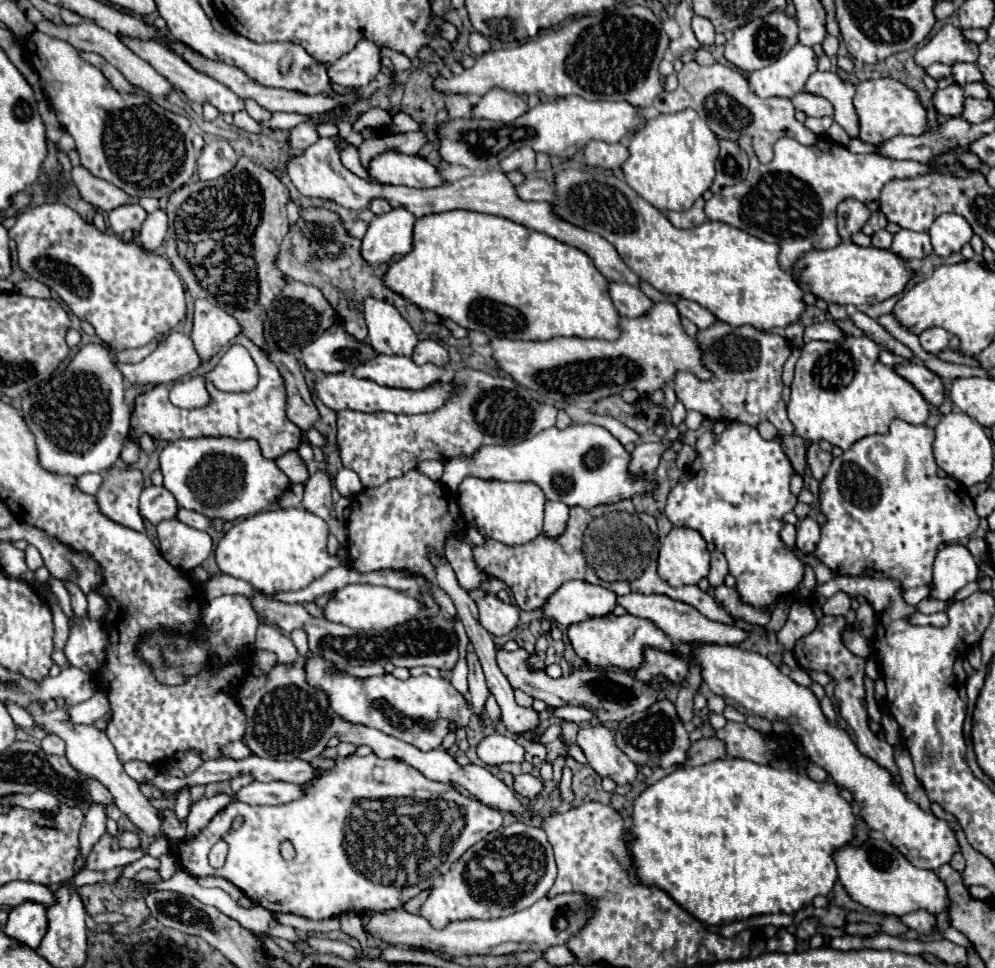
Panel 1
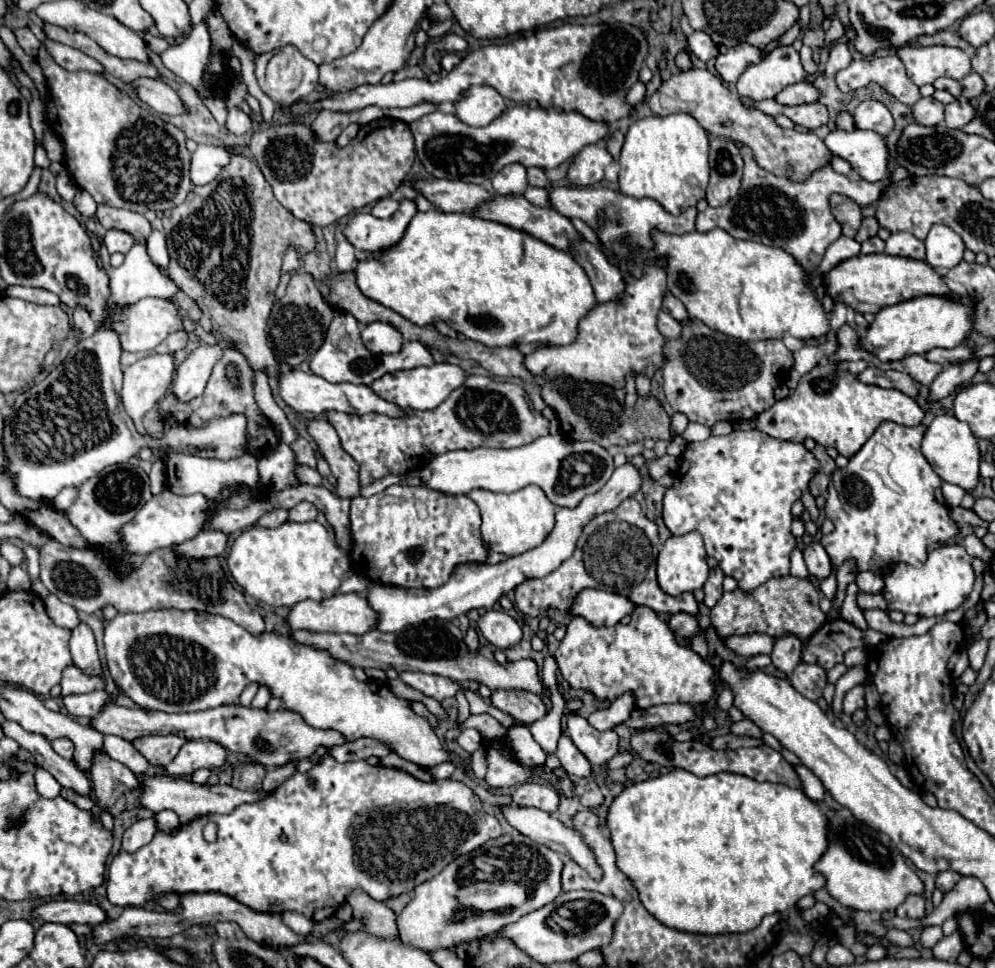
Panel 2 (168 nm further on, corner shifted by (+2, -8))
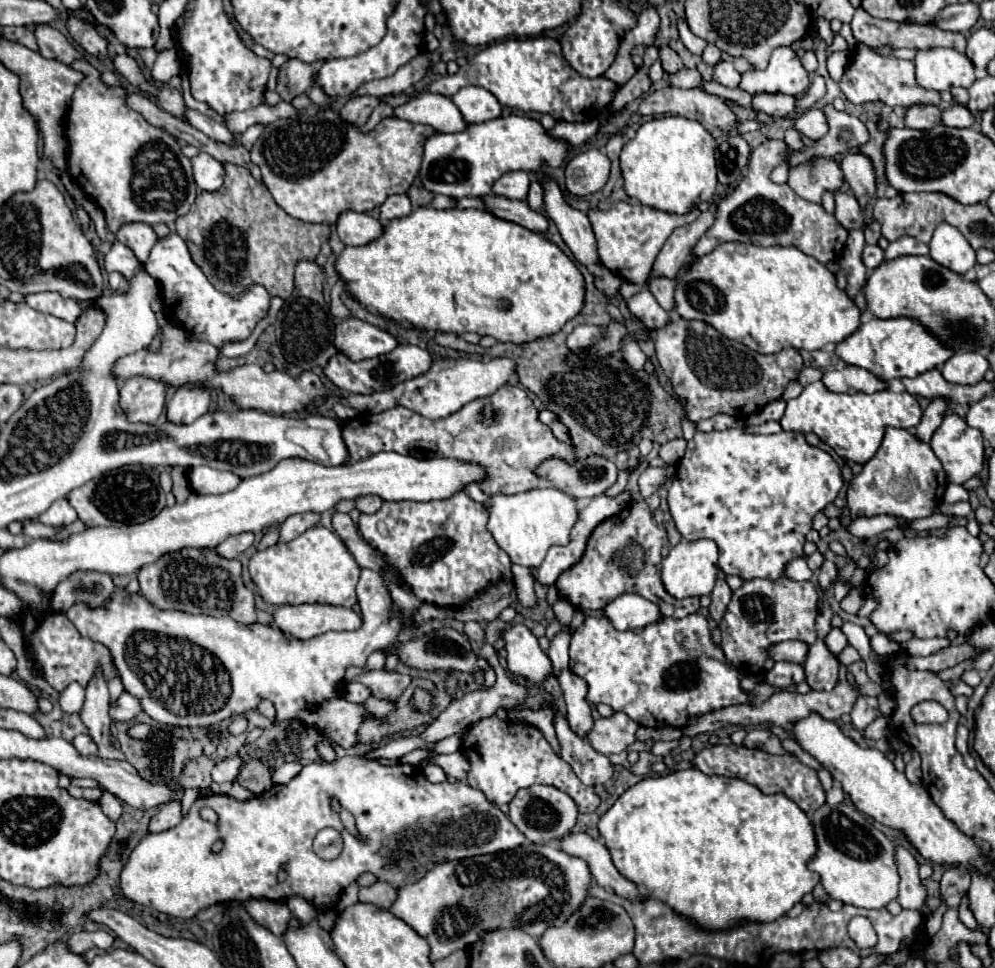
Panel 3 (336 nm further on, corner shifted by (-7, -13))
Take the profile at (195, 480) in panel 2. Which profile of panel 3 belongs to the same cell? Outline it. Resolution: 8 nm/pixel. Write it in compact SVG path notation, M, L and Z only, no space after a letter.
M198 467L198 469L188 469L188 481L194 493L210 495L210 493L226 493L230 489L236 489L240 477L210 467Z

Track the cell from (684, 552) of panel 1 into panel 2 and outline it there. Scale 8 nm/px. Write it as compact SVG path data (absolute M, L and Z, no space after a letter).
M697 532L671 536L657 556L657 580L663 592L679 596L703 588L709 574L703 538Z

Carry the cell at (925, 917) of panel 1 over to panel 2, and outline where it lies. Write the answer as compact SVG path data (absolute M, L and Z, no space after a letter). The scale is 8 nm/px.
M909 894L909 896L905 898L905 902L901 902L901 904L897 906L895 914L901 916L901 918L905 918L905 916L907 916L907 918L919 918L919 916L923 916L923 914L925 914L923 896L919 896L919 894Z

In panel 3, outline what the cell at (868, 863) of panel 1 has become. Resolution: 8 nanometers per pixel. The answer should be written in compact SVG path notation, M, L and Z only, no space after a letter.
M840 803L836 807L822 805L810 813L812 825L816 829L818 853L808 863L808 869L820 875L826 893L846 905L864 909L888 907L892 899L898 897L898 869L894 861L896 845L868 821L856 807Z

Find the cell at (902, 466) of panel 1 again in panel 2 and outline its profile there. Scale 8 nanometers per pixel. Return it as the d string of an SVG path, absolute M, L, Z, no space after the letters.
M883 422L863 444L863 448L849 458L847 468L837 468L833 472L825 512L827 518L835 524L835 530L821 538L821 544L827 550L833 566L841 566L847 558L855 558L859 570L873 570L877 574L885 574L893 562L921 566L927 560L929 544L947 542L959 532L957 524L949 518L947 508L933 496L935 488L941 486L941 478L921 454L923 434L923 424L901 426L895 422Z

